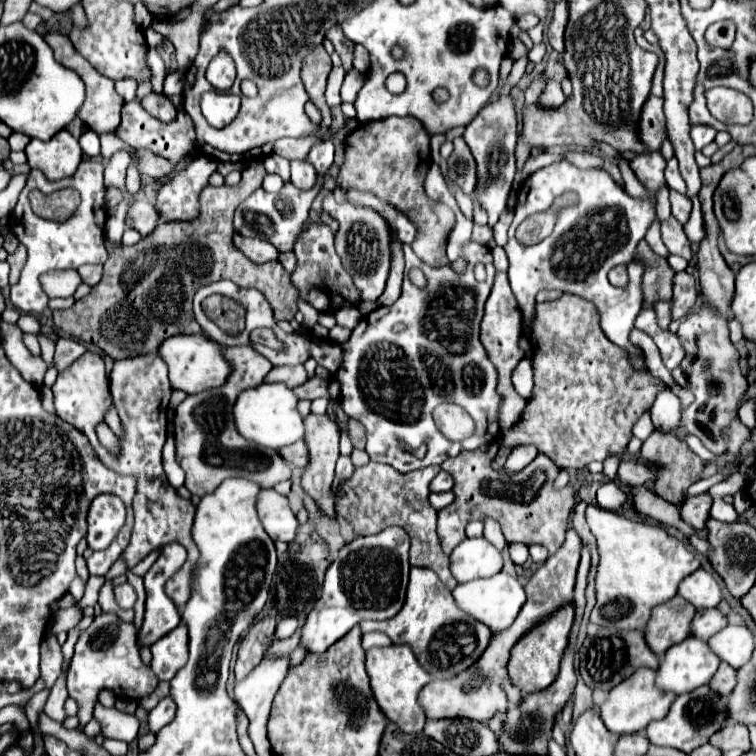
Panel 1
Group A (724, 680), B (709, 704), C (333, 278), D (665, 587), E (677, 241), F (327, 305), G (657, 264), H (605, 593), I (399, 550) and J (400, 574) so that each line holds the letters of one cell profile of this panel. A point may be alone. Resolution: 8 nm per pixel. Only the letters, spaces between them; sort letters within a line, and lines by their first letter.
A
B
C F
D H
E
G
I J

